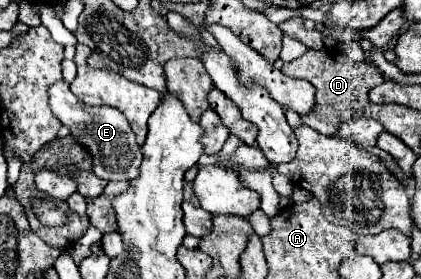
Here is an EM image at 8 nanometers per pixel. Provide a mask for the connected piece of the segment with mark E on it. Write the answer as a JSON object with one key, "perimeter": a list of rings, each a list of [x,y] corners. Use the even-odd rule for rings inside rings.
{"perimeter":[[[63,79],[53,83],[49,89],[49,107],[63,125],[71,127],[71,133],[79,143],[83,143],[93,155],[93,171],[101,179],[137,179],[141,165],[141,147],[135,143],[135,133],[127,123],[125,115],[115,107],[91,107],[81,103],[69,89],[69,83]]]}

